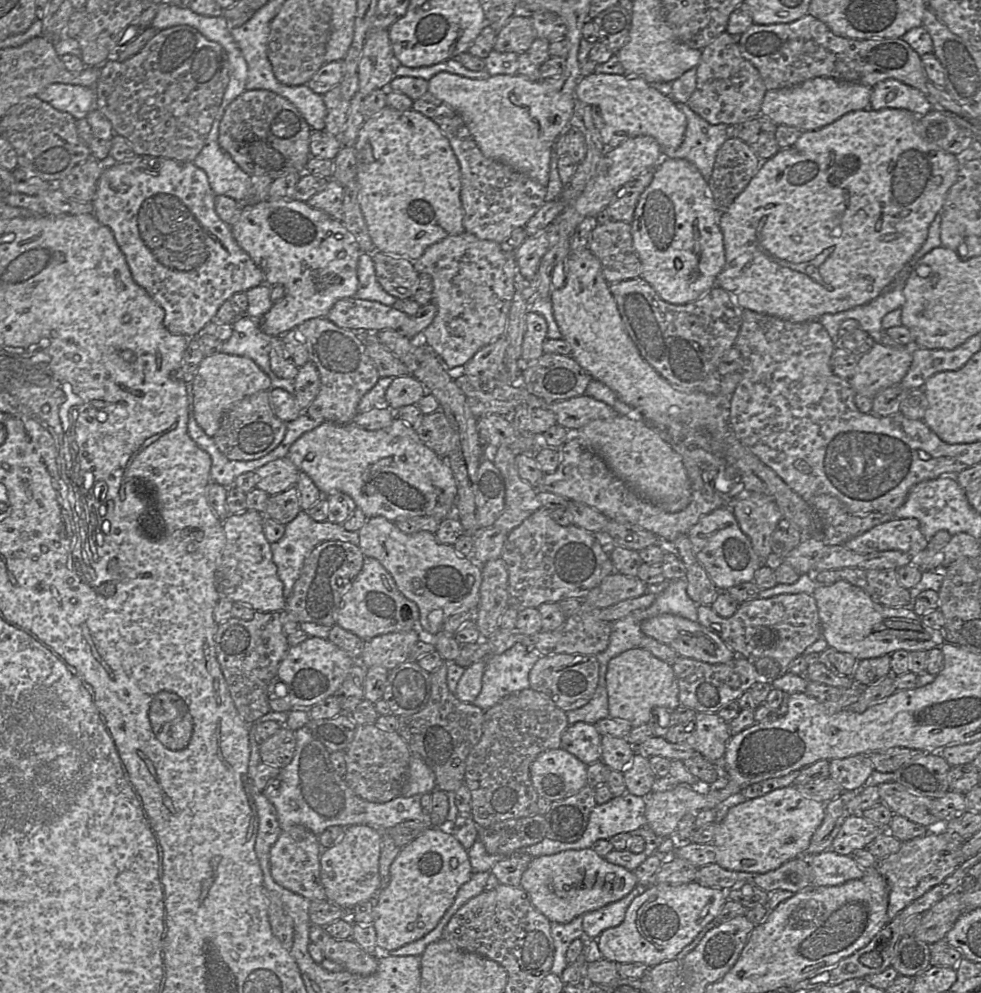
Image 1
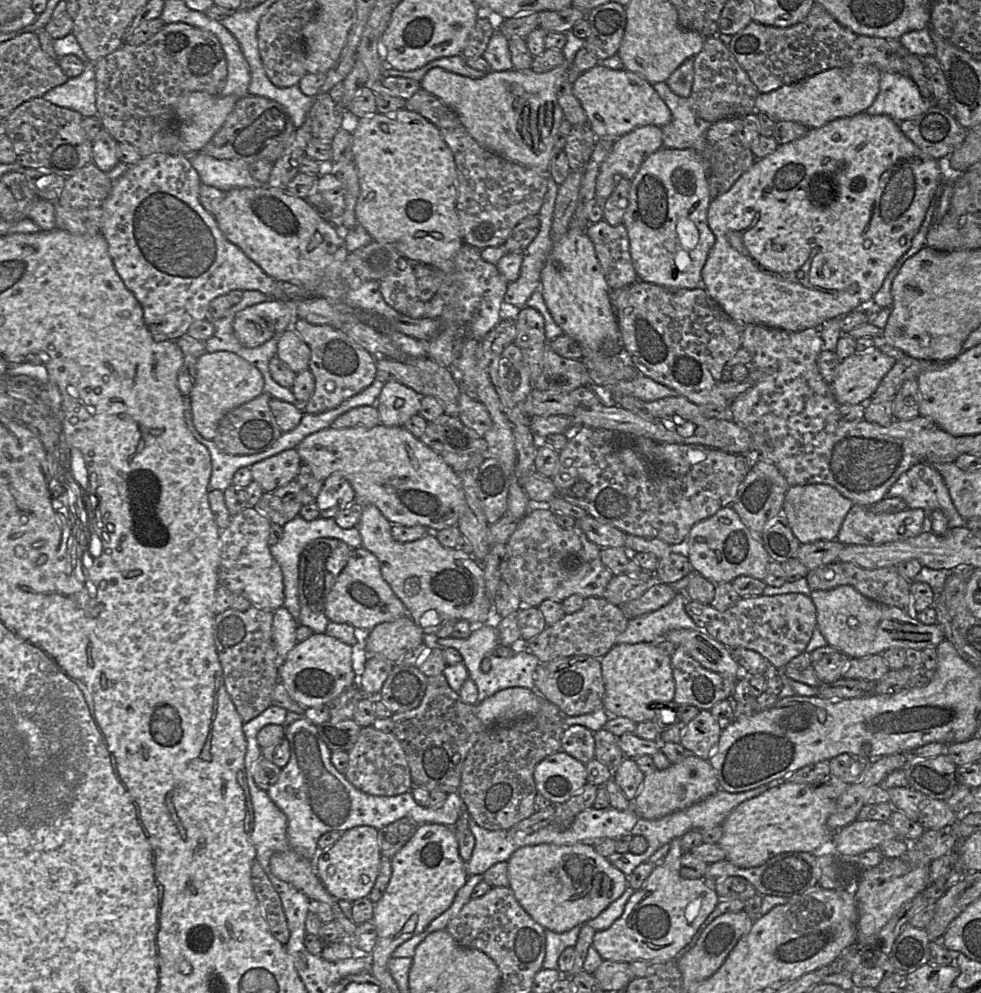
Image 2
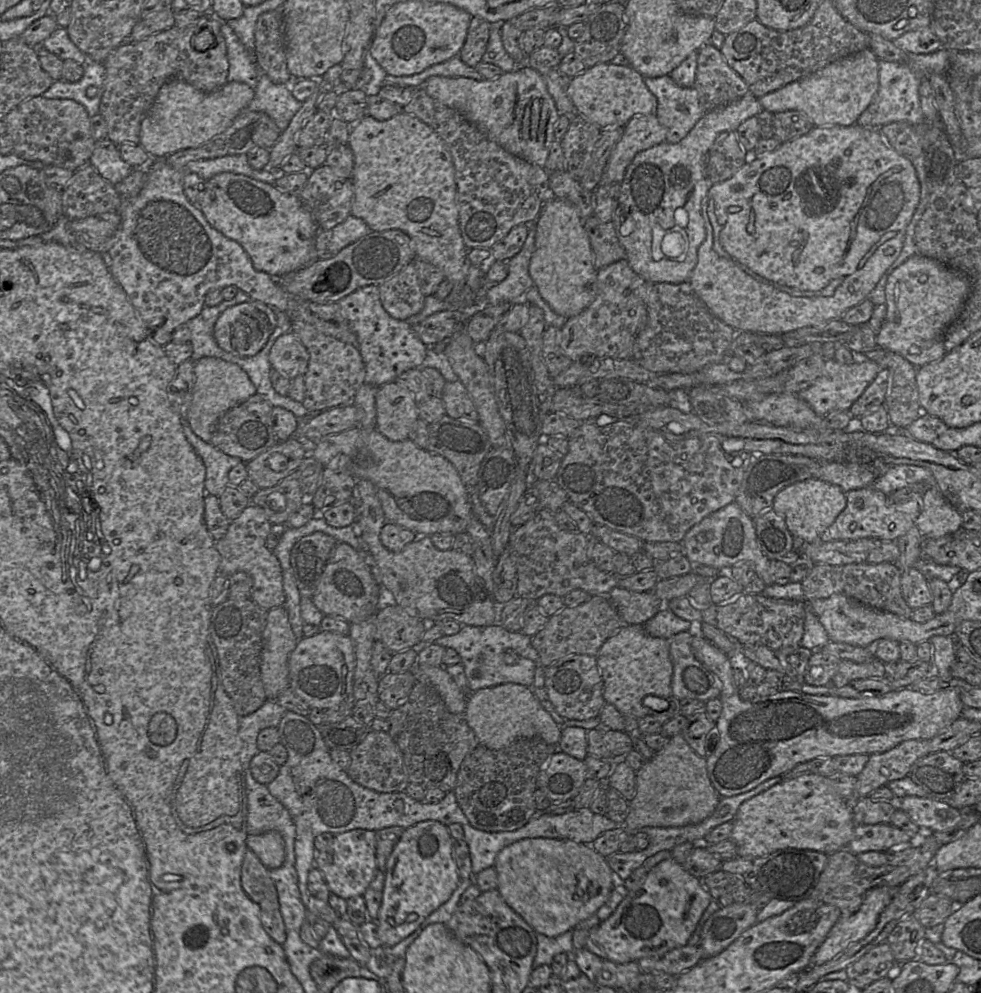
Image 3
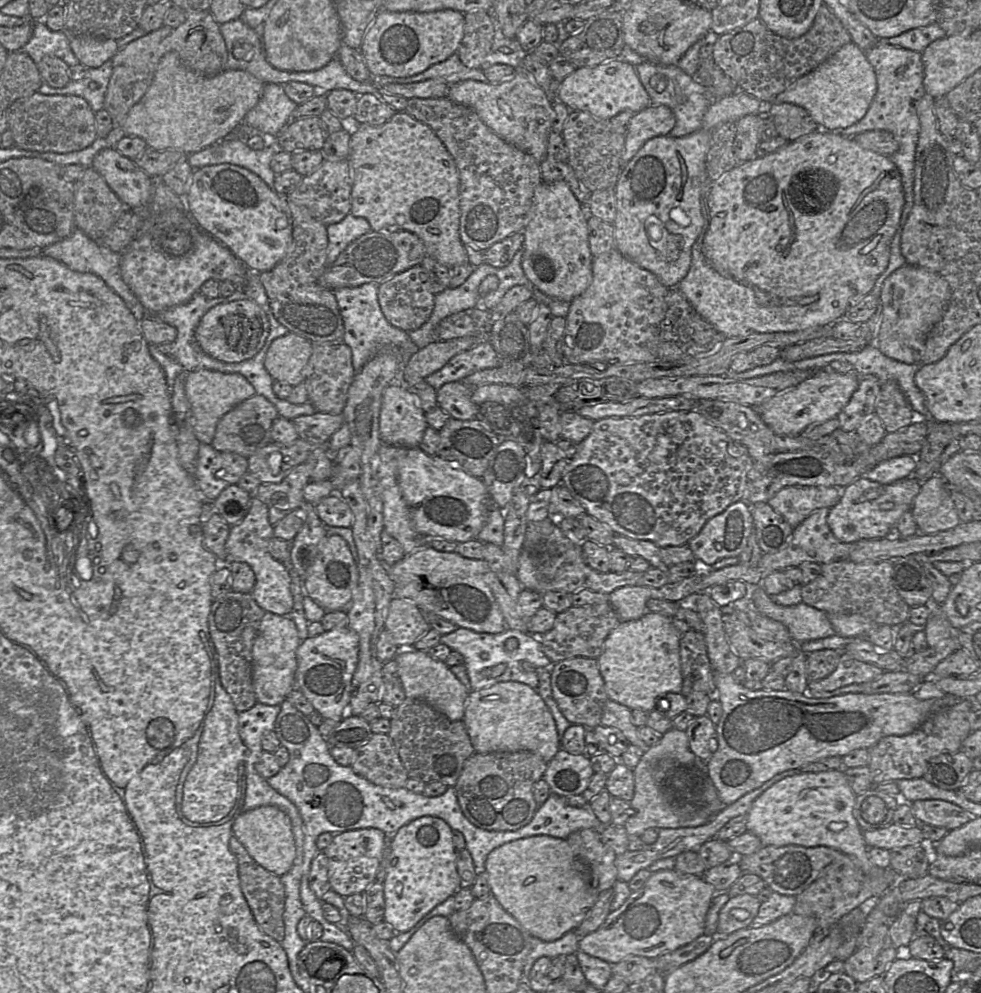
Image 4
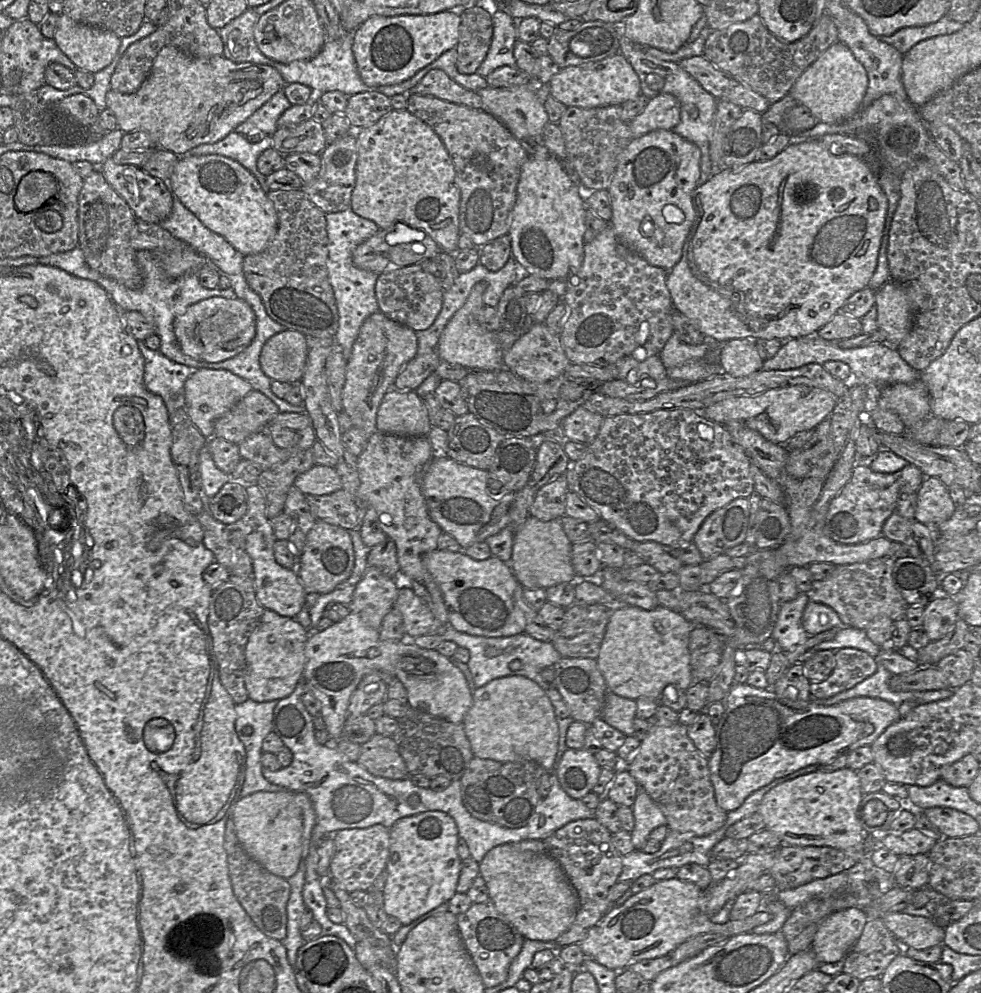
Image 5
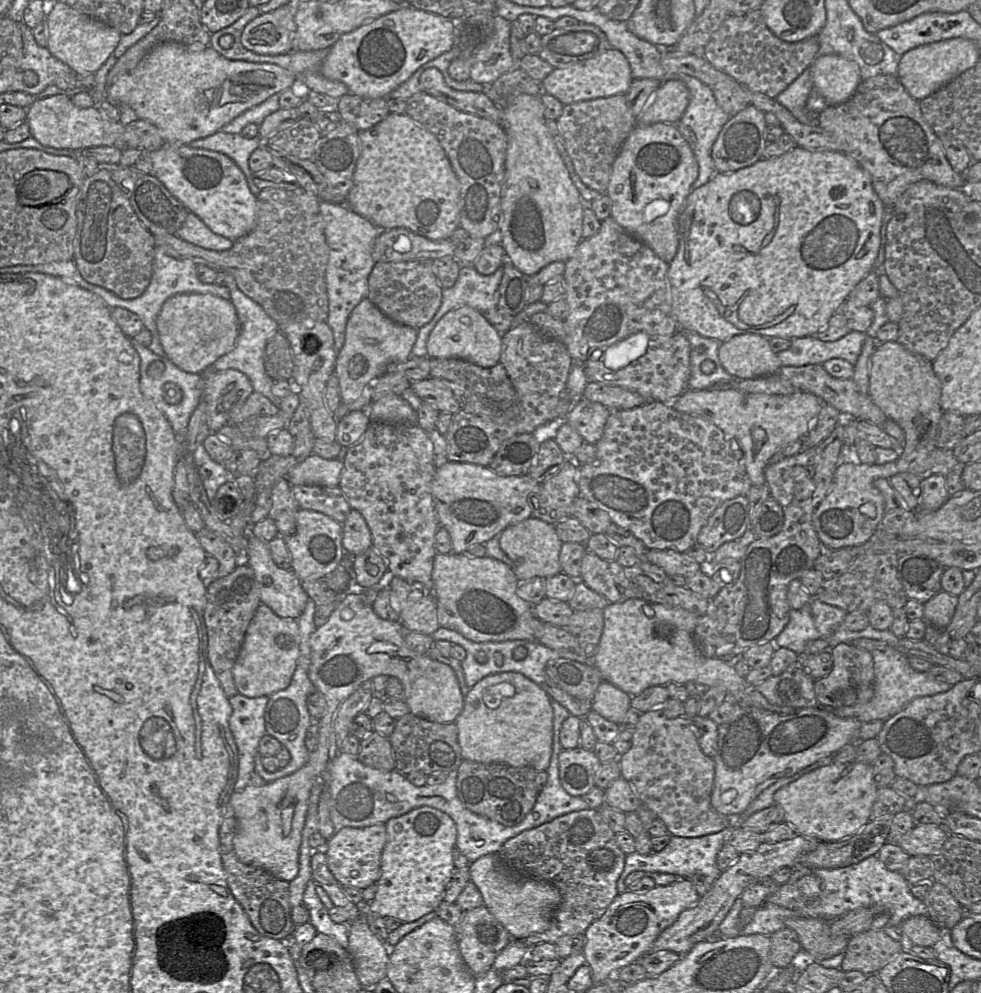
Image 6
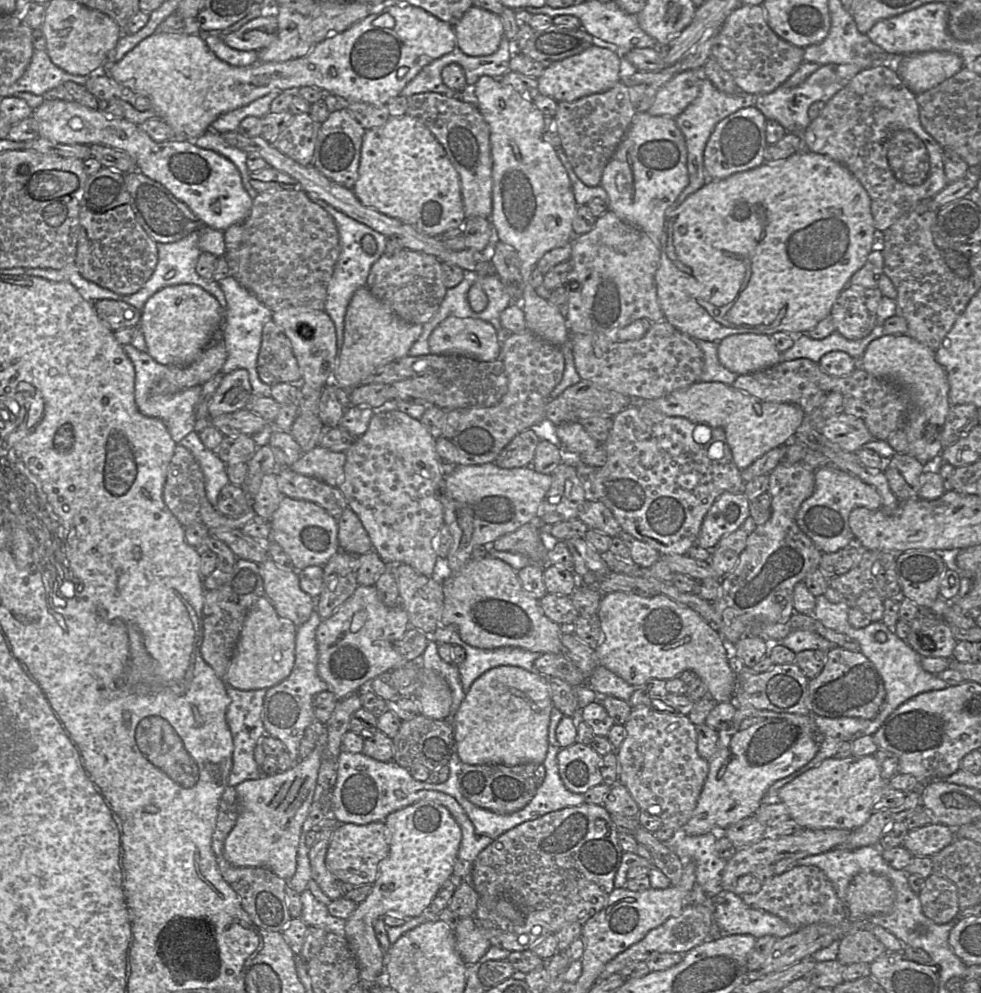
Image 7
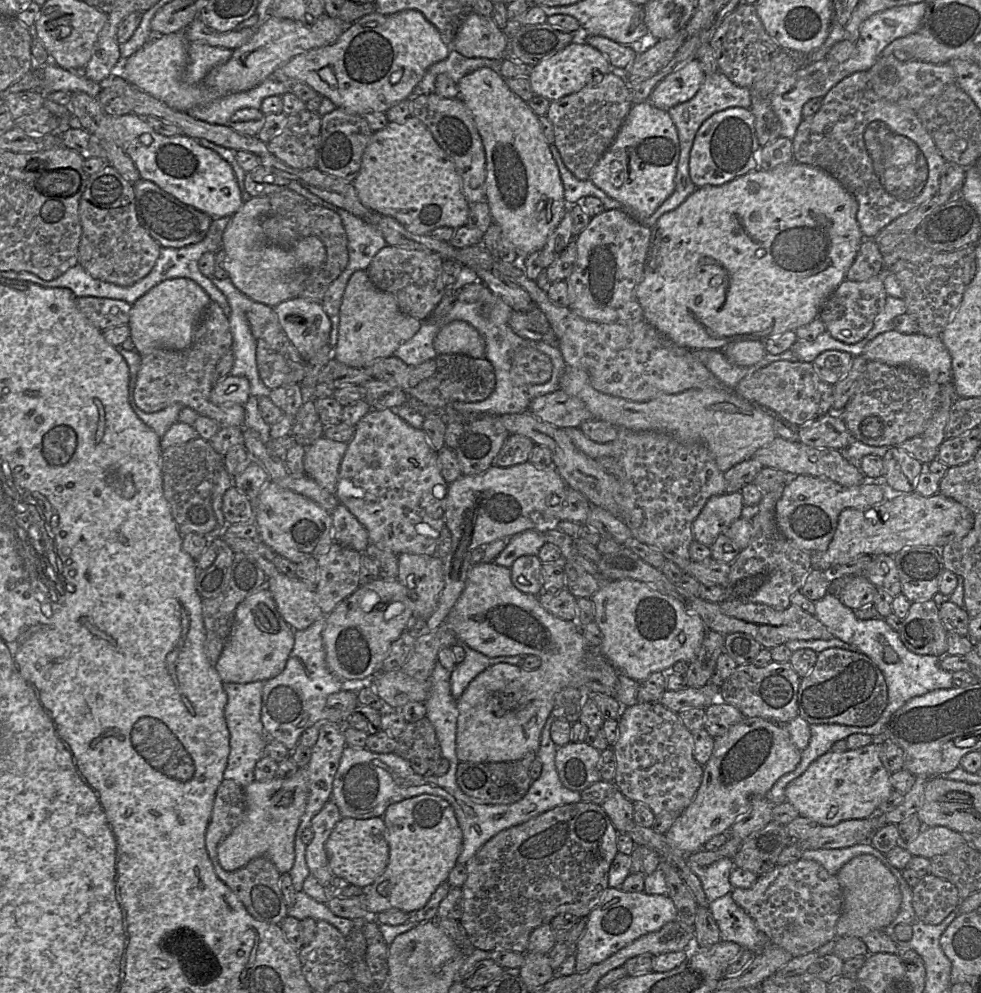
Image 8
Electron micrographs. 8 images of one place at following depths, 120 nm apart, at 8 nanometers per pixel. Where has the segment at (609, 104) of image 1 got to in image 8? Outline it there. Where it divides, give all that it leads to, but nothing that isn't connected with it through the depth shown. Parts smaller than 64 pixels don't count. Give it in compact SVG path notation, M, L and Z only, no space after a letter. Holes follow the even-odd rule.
M578 39L534 66L528 78L533 93L552 102L580 91L596 76L602 76L612 71L615 69L603 53Z

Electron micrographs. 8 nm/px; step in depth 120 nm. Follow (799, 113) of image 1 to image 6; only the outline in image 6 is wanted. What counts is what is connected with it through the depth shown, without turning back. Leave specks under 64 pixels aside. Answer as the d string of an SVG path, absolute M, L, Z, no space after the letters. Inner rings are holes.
M818 55L810 66L813 90L824 98L828 106L849 100L862 81L858 65L839 55Z

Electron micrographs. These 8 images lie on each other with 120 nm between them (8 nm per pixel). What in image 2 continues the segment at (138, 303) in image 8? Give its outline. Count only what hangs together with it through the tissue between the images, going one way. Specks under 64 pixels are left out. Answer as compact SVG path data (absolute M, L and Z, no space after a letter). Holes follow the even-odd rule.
M269 299L238 311L233 330L243 346L255 348L291 329L297 319L295 300Z

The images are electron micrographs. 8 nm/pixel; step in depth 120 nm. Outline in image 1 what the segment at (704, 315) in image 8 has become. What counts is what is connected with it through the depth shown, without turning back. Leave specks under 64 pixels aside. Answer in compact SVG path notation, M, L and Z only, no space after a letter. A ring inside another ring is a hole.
M868 107L847 113L818 130L804 131L792 146L780 149L768 160L762 160L756 175L720 216L725 267L718 275L715 286L727 291L733 302L743 310L751 310L793 323L817 320L824 314L839 313L876 298L926 241L929 226L941 212L947 193L956 182L962 164L956 155L929 147L915 132L918 117L921 116L904 109L872 110Z

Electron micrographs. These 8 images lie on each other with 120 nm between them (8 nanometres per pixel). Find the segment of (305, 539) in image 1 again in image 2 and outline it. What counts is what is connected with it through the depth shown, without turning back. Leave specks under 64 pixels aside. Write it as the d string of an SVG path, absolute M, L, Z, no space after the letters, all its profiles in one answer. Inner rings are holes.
M299 515L283 526L283 536L281 540L276 545L270 546L270 552L280 565L283 574L284 607L298 623L301 613L298 598L299 558L304 548L312 541L319 538L336 538L345 542L352 549L362 547L362 538L358 527L342 529L336 524L333 518L319 517L313 521L306 521Z

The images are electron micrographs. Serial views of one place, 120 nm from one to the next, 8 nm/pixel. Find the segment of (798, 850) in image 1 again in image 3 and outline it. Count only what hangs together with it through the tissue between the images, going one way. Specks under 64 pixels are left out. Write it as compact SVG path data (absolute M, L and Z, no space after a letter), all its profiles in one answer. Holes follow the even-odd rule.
M804 774L784 780L761 792L739 807L732 822L730 840L737 846L737 857L765 857L786 848L812 850L829 856L841 849L847 849L854 837L856 825L852 818L851 804L836 792L829 777L818 774Z

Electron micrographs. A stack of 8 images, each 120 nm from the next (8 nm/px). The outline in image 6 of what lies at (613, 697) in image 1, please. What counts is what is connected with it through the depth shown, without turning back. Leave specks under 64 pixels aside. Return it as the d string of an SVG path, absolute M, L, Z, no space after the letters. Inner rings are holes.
M631 598L610 603L603 609L604 627L594 666L603 681L607 681L631 696L658 685L673 682L681 685L693 681L707 687L723 686L735 703L743 698L750 687L740 677L734 665L741 659L729 661L704 657L693 637L699 617L683 608L650 602L644 598Z

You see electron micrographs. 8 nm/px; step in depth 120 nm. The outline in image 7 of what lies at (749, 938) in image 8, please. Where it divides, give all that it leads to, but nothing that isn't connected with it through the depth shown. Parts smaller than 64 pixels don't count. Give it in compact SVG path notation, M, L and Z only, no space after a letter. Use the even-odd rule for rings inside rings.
M723 890L713 899L714 920L719 927L720 937L752 935L759 939L771 935L781 939L799 930L776 915L750 908L734 892Z

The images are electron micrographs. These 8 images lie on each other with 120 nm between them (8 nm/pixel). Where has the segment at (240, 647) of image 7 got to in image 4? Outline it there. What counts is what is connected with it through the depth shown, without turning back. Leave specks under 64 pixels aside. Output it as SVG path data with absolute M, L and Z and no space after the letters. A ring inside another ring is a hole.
M266 611L252 646L252 684L257 702L281 705L296 688L296 652L301 642L296 625L289 616Z

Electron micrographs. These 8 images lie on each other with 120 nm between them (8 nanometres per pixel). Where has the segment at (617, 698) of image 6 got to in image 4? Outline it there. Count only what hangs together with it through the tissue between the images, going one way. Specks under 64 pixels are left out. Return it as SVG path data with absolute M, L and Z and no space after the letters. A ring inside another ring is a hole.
M608 698L603 706L601 725L619 729L630 744L641 748L644 752L648 749L639 737L637 727L631 722L631 710L628 707Z

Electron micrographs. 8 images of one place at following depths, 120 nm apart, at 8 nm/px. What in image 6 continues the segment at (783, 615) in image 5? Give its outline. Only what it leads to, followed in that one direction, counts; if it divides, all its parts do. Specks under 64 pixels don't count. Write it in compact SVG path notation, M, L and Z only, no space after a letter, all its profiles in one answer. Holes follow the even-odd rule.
M809 603L800 609L790 609L789 614L789 622L773 641L776 646L788 648L801 658L806 644L819 639L820 633L815 627Z

